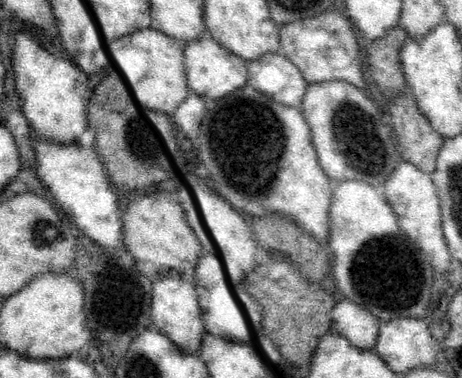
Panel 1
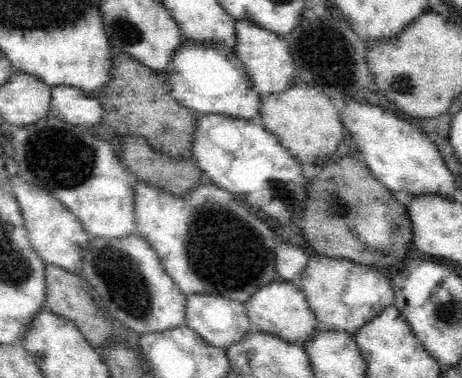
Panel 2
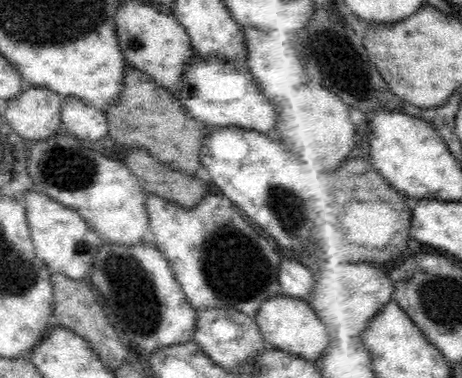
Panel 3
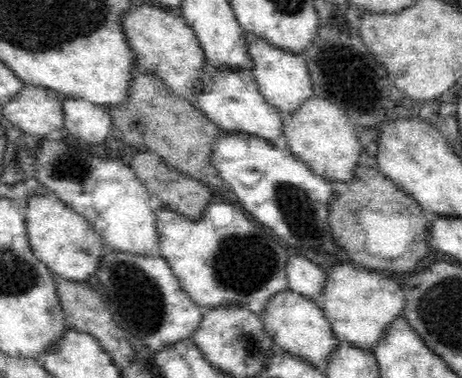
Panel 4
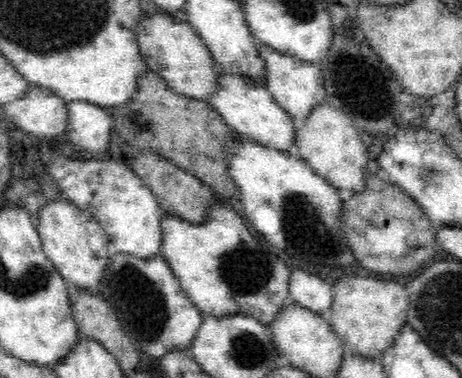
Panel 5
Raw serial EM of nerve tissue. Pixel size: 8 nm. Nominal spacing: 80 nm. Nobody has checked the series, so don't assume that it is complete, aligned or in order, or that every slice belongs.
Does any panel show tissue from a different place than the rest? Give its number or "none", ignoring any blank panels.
none

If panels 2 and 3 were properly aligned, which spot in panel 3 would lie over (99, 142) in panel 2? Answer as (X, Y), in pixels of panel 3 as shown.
(102, 149)

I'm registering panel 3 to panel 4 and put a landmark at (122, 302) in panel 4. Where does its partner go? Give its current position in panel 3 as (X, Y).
(124, 307)

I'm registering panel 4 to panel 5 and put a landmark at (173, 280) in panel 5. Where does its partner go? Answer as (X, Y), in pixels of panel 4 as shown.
(179, 283)

